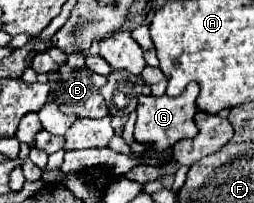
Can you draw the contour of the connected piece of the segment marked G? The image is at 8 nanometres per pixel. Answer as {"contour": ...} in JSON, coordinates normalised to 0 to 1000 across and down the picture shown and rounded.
{"contour":[[[740,409],[740,438],[717,448],[701,478],[598,478],[598,468],[551,468],[543,527],[535,527],[535,635],[528,685],[559,714],[591,714],[606,744],[638,754],[669,724],[685,724],[709,685],[756,685],[780,655],[780,626],[764,616],[772,567],[772,478],[787,429],[772,409]]]}

